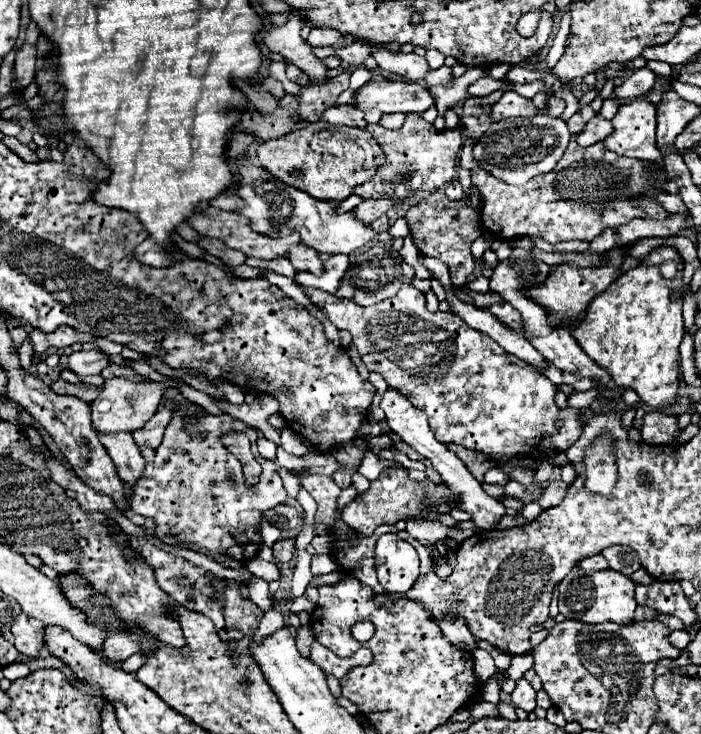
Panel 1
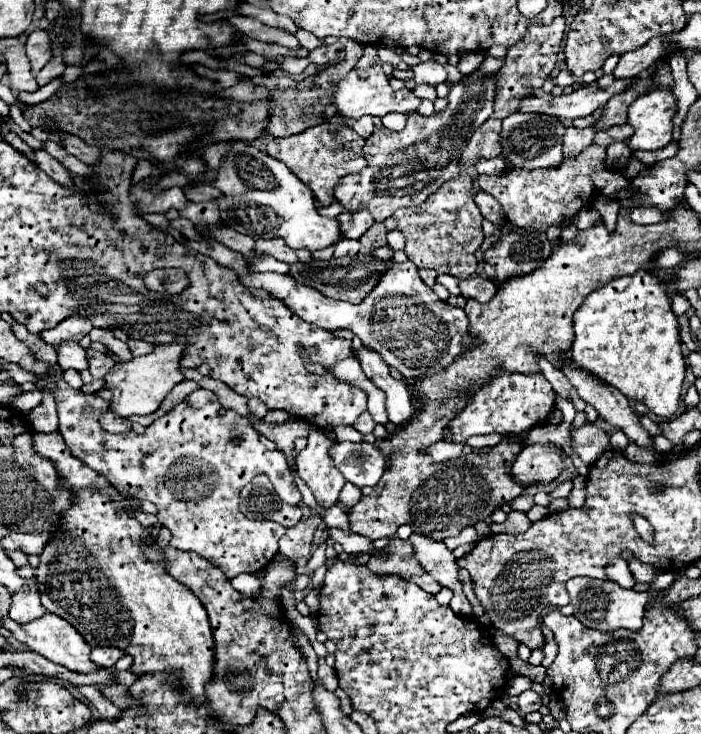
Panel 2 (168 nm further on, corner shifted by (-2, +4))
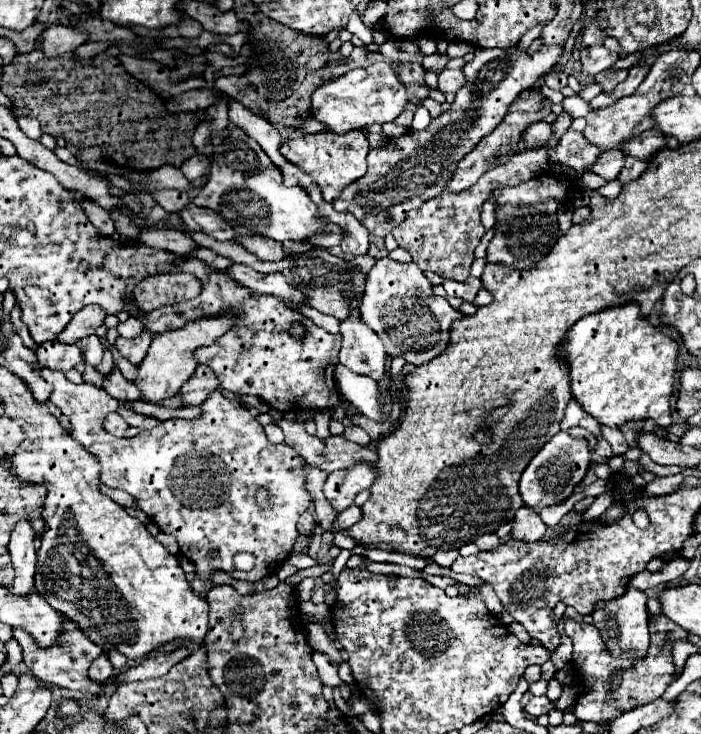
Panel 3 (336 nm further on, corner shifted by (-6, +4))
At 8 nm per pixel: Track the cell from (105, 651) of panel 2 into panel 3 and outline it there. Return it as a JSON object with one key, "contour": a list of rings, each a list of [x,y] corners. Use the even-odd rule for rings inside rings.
{"contour":[[[101,654],[97,660],[93,660],[93,664],[87,672],[87,676],[97,684],[105,684],[111,678],[111,674],[113,674],[113,666],[111,666],[107,654]]]}

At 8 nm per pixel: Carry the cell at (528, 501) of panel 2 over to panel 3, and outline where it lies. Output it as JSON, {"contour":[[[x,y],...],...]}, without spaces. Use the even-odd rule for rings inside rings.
{"contour":[[[527,506],[517,510],[517,516],[511,524],[511,538],[517,540],[525,540],[525,542],[537,542],[543,534],[545,534],[547,526],[543,524],[543,520]]]}

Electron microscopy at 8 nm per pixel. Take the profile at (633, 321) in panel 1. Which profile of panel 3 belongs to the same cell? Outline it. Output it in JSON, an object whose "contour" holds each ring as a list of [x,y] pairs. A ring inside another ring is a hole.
{"contour":[[[637,304],[607,308],[579,320],[567,332],[557,356],[567,362],[573,398],[599,424],[619,428],[625,422],[655,420],[659,428],[671,426],[671,390],[675,380],[677,344],[639,318]]]}

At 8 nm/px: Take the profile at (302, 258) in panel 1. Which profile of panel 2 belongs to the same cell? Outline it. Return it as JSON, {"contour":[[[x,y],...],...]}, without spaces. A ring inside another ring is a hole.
{"contour":[[[259,238],[255,242],[255,250],[257,252],[263,252],[263,254],[269,254],[281,262],[287,262],[287,264],[307,264],[313,260],[311,252],[309,250],[293,250],[293,248],[287,248],[285,240],[279,240],[279,238],[271,238],[271,240],[263,240]]]}

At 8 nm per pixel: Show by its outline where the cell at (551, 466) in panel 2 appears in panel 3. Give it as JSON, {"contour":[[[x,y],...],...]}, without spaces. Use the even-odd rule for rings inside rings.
{"contour":[[[561,430],[533,456],[533,460],[521,474],[519,492],[521,492],[525,506],[539,514],[545,506],[565,502],[567,498],[571,498],[575,488],[585,478],[589,464],[591,464],[591,450],[589,450],[587,438],[575,438],[569,432]]]}

